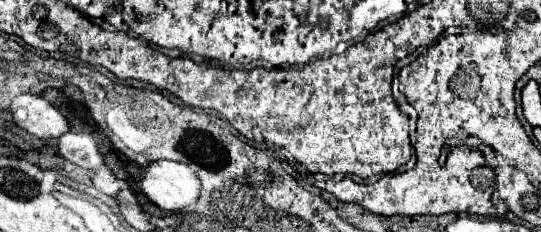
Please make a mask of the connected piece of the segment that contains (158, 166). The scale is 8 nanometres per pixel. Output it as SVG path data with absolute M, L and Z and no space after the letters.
M156 160L146 168L140 182L146 198L160 210L176 212L196 204L200 196L200 180L186 164L172 160Z

